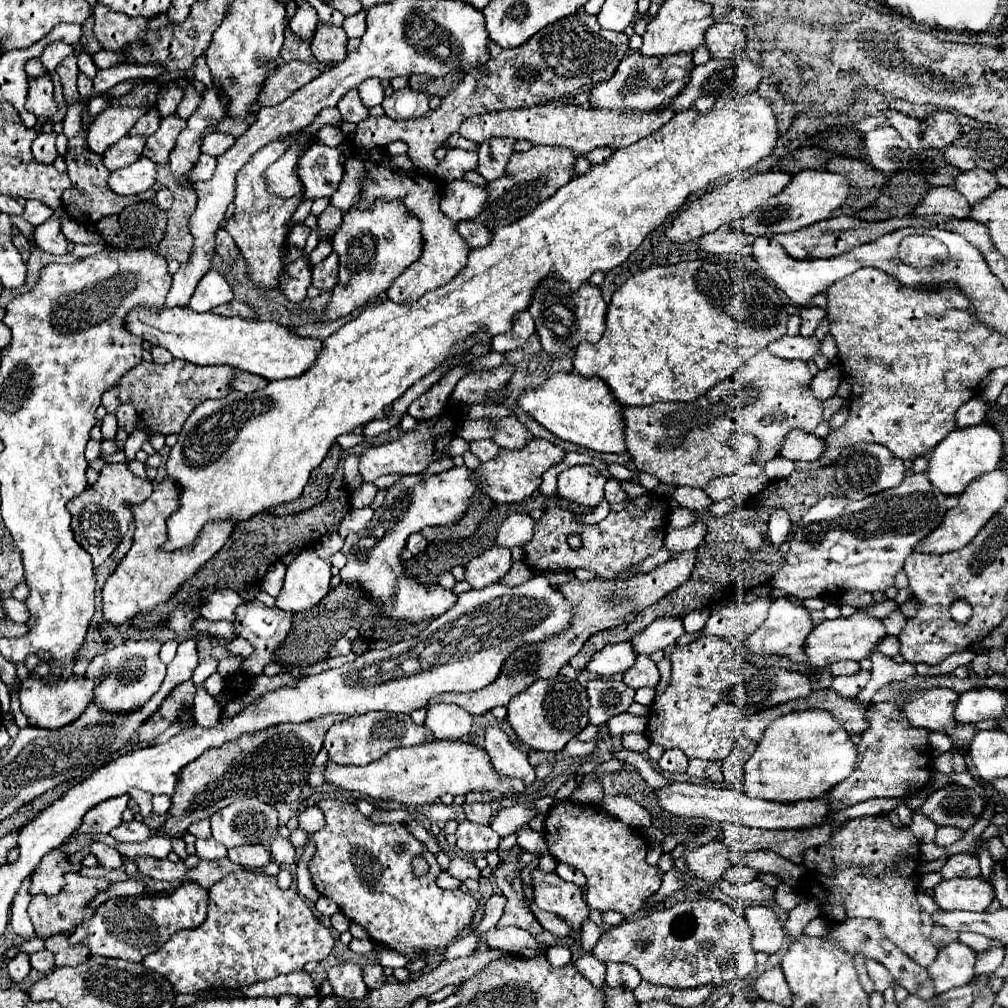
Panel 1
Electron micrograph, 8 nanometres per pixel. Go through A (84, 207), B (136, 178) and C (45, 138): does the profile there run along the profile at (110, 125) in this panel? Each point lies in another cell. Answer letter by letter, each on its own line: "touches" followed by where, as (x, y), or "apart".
A: touches (95, 153)
B: apart
C: apart

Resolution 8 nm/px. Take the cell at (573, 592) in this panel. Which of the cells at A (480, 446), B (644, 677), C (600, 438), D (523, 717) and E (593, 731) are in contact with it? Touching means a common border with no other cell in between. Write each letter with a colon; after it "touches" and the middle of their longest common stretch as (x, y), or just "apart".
A: apart
B: apart
C: apart
D: touches (530, 685)
E: apart

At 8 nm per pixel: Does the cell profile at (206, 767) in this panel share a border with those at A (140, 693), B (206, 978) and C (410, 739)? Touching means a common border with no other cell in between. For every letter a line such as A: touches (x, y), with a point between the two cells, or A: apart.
A: apart
B: apart
C: touches (329, 728)

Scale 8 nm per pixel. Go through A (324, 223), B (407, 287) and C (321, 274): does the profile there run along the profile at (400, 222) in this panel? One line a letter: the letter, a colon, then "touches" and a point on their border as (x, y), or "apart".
A: touches (339, 228)
B: touches (410, 216)
C: touches (337, 269)

